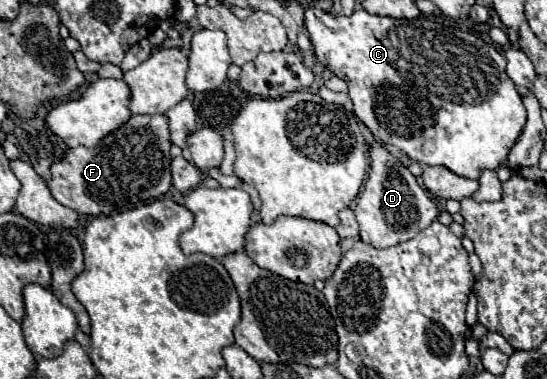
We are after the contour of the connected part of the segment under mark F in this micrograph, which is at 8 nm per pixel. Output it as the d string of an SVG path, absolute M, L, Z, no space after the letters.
M166 114L130 116L126 124L110 132L94 148L78 146L50 166L50 194L78 214L100 216L110 210L138 208L148 200L162 198L170 188L170 130Z

